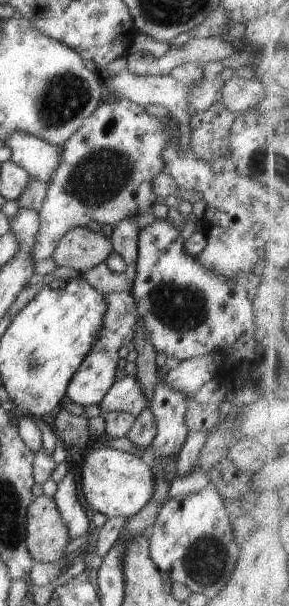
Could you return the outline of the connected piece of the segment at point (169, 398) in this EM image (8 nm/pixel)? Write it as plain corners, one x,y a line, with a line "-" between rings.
163,377
158,380
155,386
149,407
156,419
156,436
149,447
157,458
175,458
189,433
186,426
186,411
191,403
186,401
186,394
172,390
162,379

